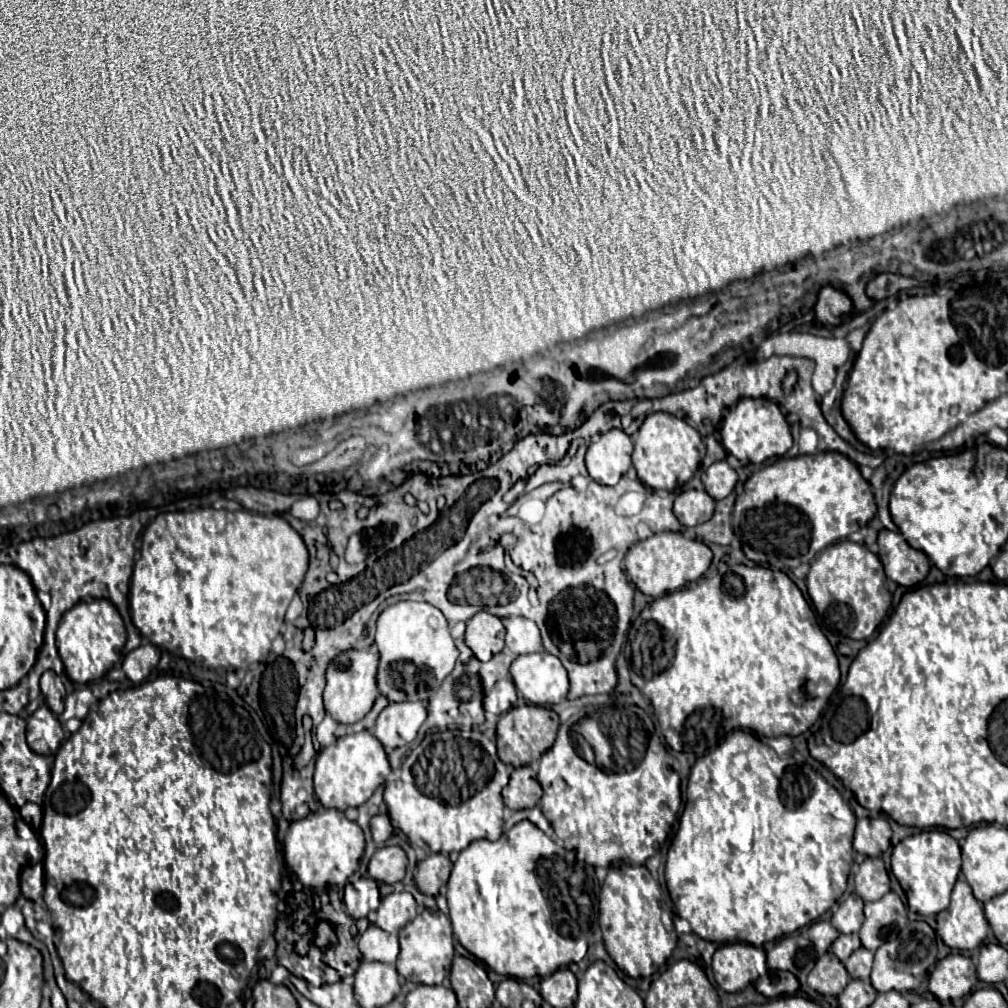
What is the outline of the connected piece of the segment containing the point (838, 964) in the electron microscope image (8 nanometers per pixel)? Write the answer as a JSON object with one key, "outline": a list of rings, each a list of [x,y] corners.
{"outline":[[[833,952],[823,954],[807,978],[809,986],[823,996],[841,994],[841,990],[845,990],[845,986],[847,986],[847,980],[849,980],[849,974],[847,974],[843,962]]]}

